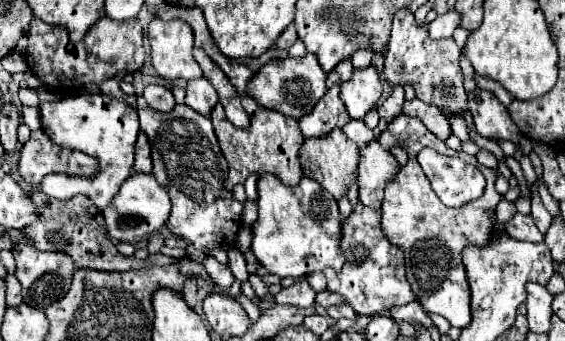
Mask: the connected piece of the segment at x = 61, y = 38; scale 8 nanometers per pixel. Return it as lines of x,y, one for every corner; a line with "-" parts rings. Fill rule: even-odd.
109,18
99,20
81,42
71,42
65,28
49,26
43,20
33,20
29,28
29,48
25,52
29,70
53,90
73,90
85,84
101,84
115,74
137,72
145,62
143,26
135,20
115,22

